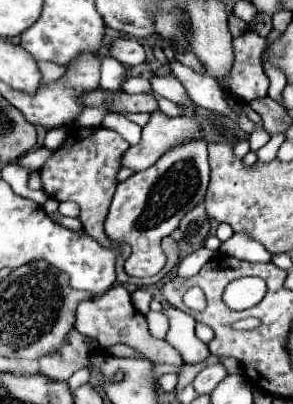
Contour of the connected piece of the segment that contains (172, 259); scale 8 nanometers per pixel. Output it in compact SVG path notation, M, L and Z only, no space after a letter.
M167 236L167 238L161 240L161 248L163 248L165 256L167 256L167 262L165 262L165 268L159 274L155 274L157 280L161 280L177 264L177 260L179 260L179 246L177 246L177 242L171 236Z

